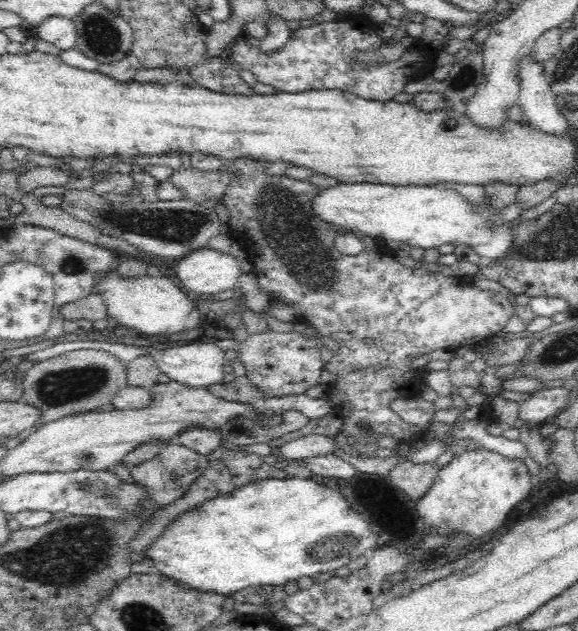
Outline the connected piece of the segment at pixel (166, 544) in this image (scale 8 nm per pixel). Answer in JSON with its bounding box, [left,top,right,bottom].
[147,477,378,594]

